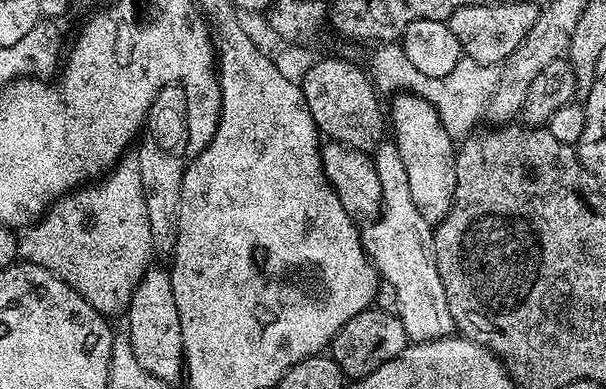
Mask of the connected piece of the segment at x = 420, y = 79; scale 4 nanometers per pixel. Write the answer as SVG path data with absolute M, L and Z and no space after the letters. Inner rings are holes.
M381 44L373 54L373 70L371 69L373 85L382 95L392 95L394 92L408 92L426 98L439 112L441 126L454 140L464 140L474 133L477 121L486 117L489 102L495 94L500 80L500 69L497 66L479 64L479 60L461 57L459 64L447 76L423 76L411 60L407 60L405 49L399 44Z

